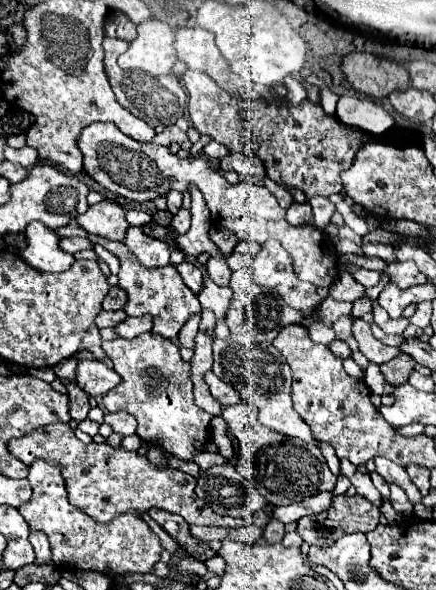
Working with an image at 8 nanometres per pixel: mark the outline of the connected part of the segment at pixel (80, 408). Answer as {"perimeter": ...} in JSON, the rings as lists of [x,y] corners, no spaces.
{"perimeter":[[[67,382],[65,384],[67,394],[69,394],[69,410],[71,410],[71,418],[81,422],[87,418],[89,412],[89,396],[75,384],[75,382]]]}

